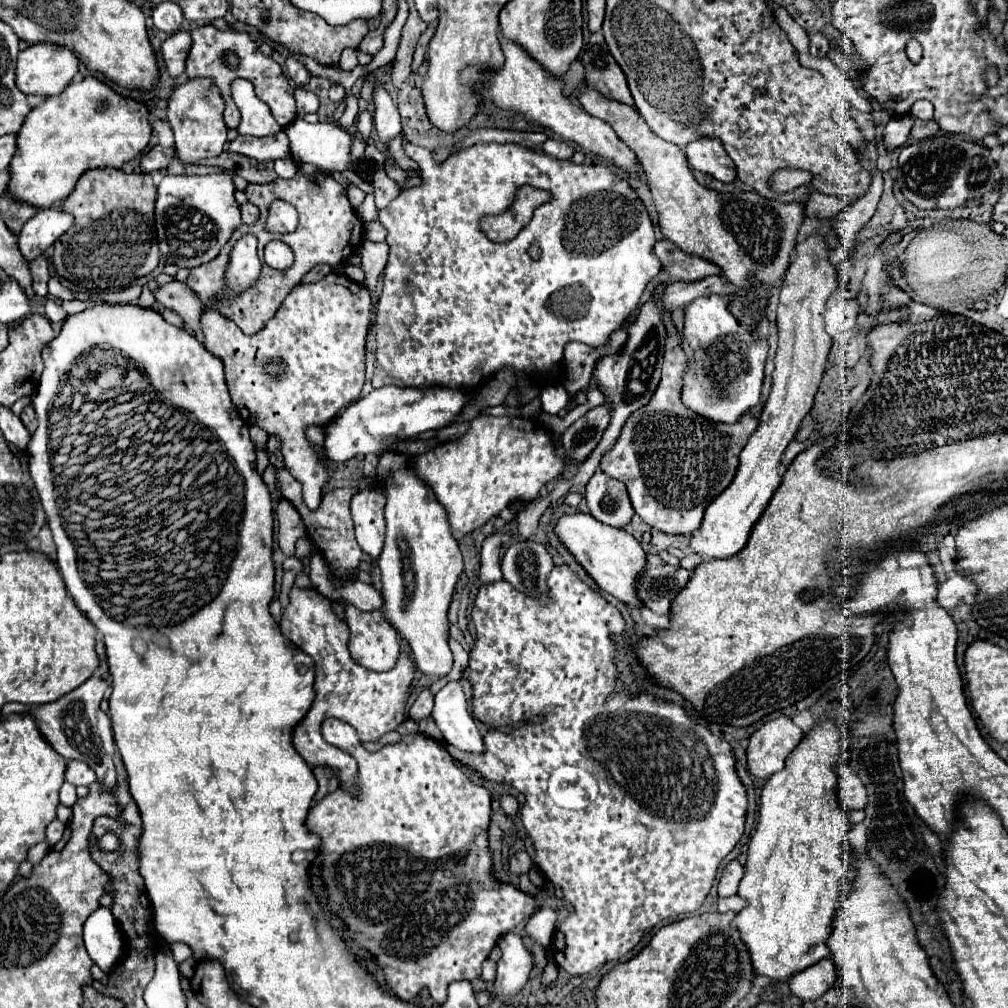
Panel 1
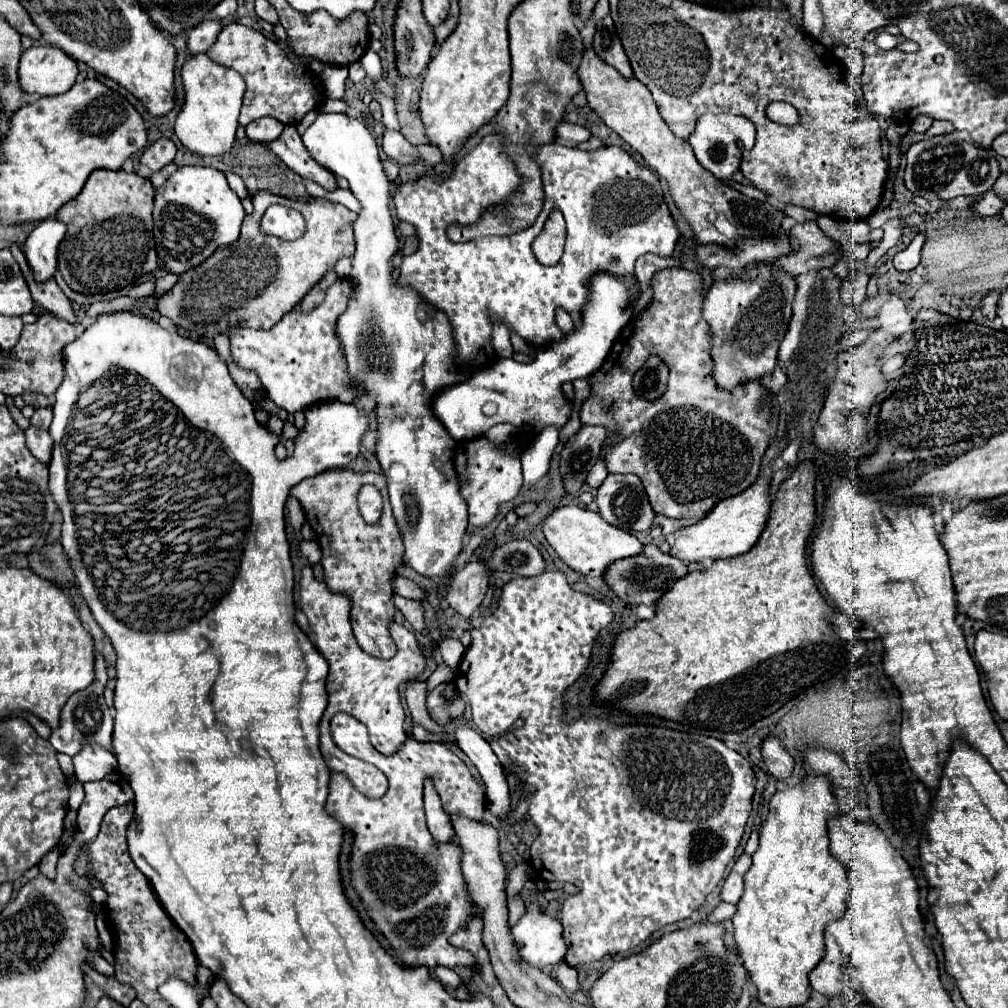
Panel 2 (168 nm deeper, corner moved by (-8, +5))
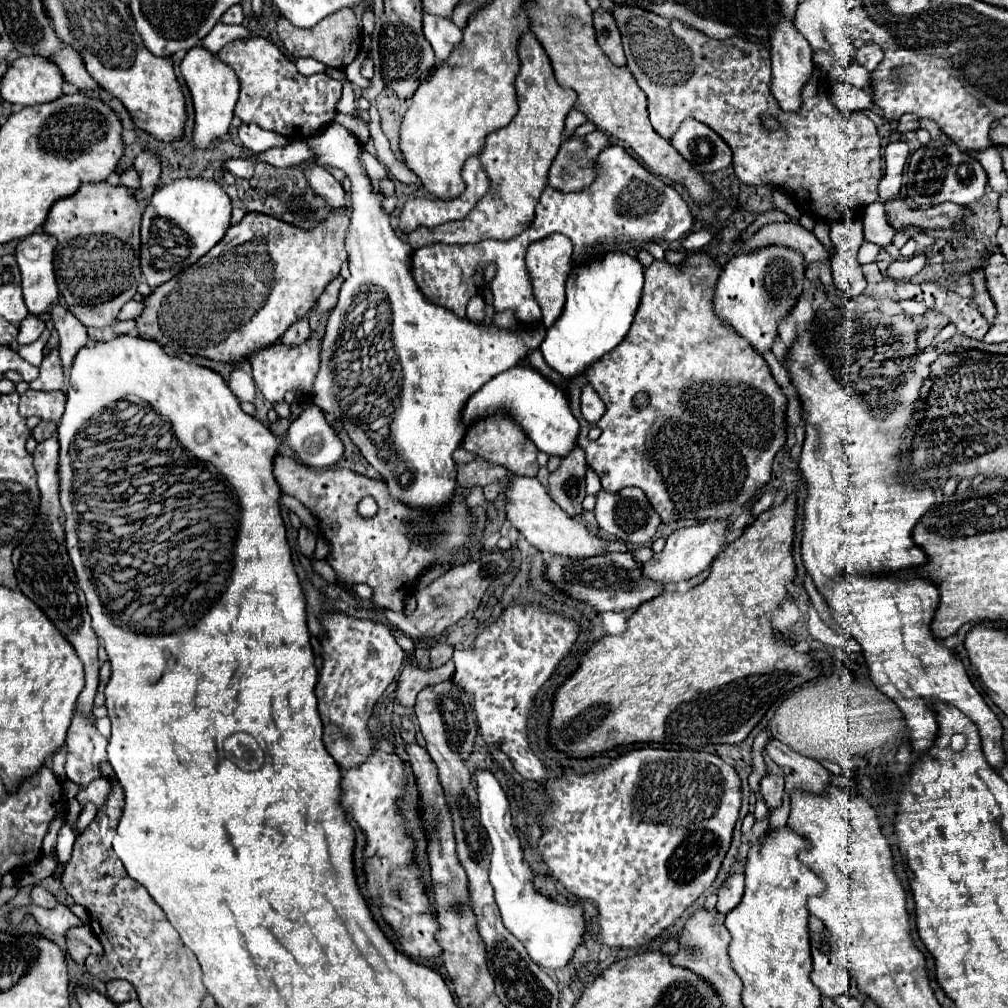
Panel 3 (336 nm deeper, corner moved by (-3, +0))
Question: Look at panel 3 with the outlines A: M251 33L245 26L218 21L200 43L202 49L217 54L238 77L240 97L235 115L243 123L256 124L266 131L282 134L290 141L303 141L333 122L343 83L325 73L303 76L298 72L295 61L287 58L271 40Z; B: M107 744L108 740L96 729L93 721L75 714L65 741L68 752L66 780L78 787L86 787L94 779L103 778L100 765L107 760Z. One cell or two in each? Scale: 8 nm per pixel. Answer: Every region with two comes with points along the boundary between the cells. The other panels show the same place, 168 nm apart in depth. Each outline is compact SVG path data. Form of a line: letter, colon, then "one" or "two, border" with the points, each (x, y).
A: two, border (251, 35), (228, 41), (217, 53)
B: one

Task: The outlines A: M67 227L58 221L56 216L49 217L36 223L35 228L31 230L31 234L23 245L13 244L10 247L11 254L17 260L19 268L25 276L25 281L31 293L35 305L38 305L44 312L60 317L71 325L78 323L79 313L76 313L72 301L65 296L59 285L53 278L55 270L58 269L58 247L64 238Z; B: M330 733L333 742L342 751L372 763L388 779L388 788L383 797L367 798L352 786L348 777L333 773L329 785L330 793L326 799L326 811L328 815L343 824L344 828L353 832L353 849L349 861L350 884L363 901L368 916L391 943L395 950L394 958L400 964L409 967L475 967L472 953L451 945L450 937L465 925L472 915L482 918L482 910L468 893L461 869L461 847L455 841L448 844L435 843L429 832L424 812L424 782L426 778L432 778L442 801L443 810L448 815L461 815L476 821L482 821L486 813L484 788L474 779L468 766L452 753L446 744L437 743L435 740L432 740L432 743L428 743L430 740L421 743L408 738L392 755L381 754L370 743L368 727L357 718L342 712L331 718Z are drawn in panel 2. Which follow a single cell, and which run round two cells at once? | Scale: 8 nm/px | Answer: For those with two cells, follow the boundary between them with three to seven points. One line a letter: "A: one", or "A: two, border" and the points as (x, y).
A: two, border (22, 246), (21, 250), (30, 273), (38, 281), (52, 278)
B: one

